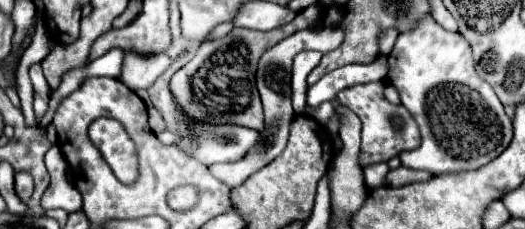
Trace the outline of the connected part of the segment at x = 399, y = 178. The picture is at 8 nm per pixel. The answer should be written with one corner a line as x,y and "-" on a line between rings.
398,167
398,169
392,169
388,173
386,181
392,187
400,187
400,185
416,183
416,181
426,181
428,177
430,177
428,171
416,171
416,169
408,169
408,167

